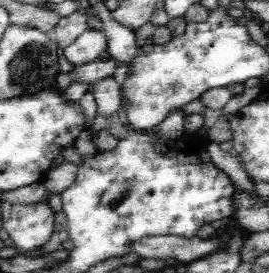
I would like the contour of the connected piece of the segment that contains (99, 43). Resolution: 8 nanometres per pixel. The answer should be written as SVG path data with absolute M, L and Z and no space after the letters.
M88 27L71 45L63 49L63 55L77 67L99 59L105 49L108 49L107 34L103 30Z

